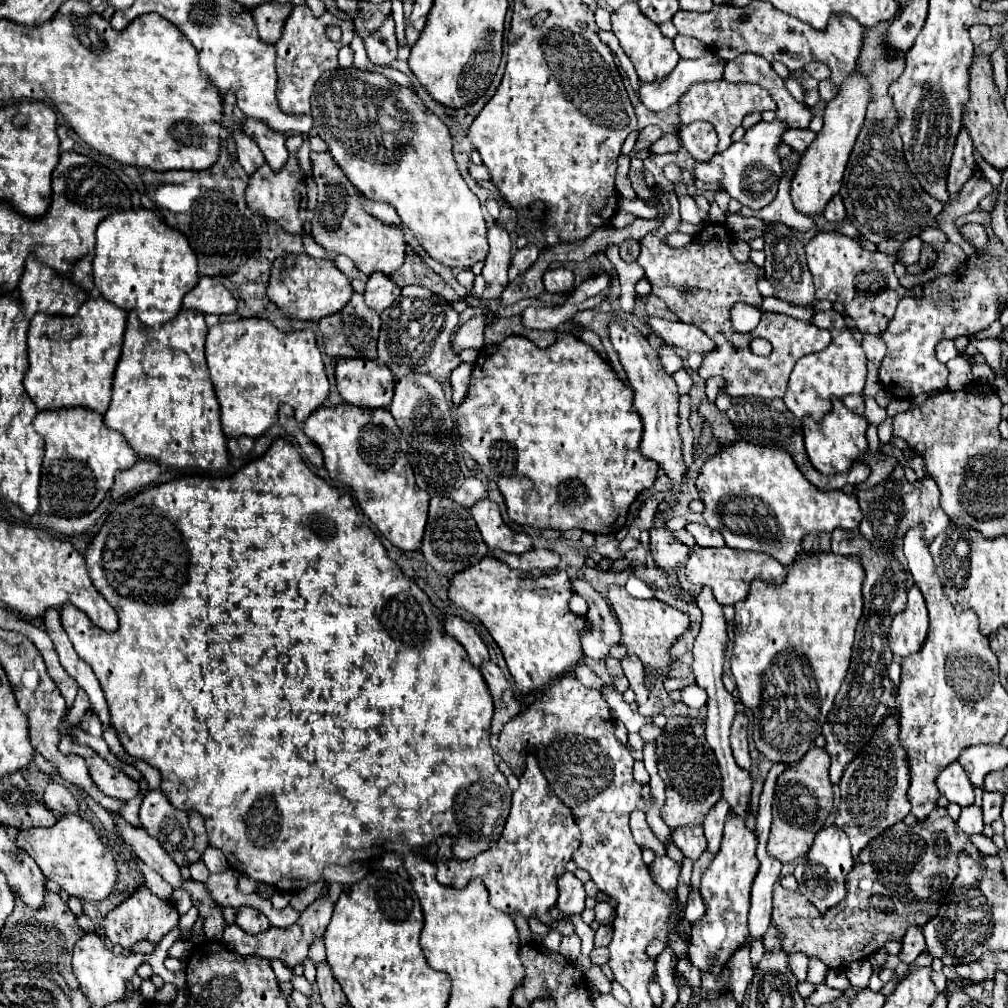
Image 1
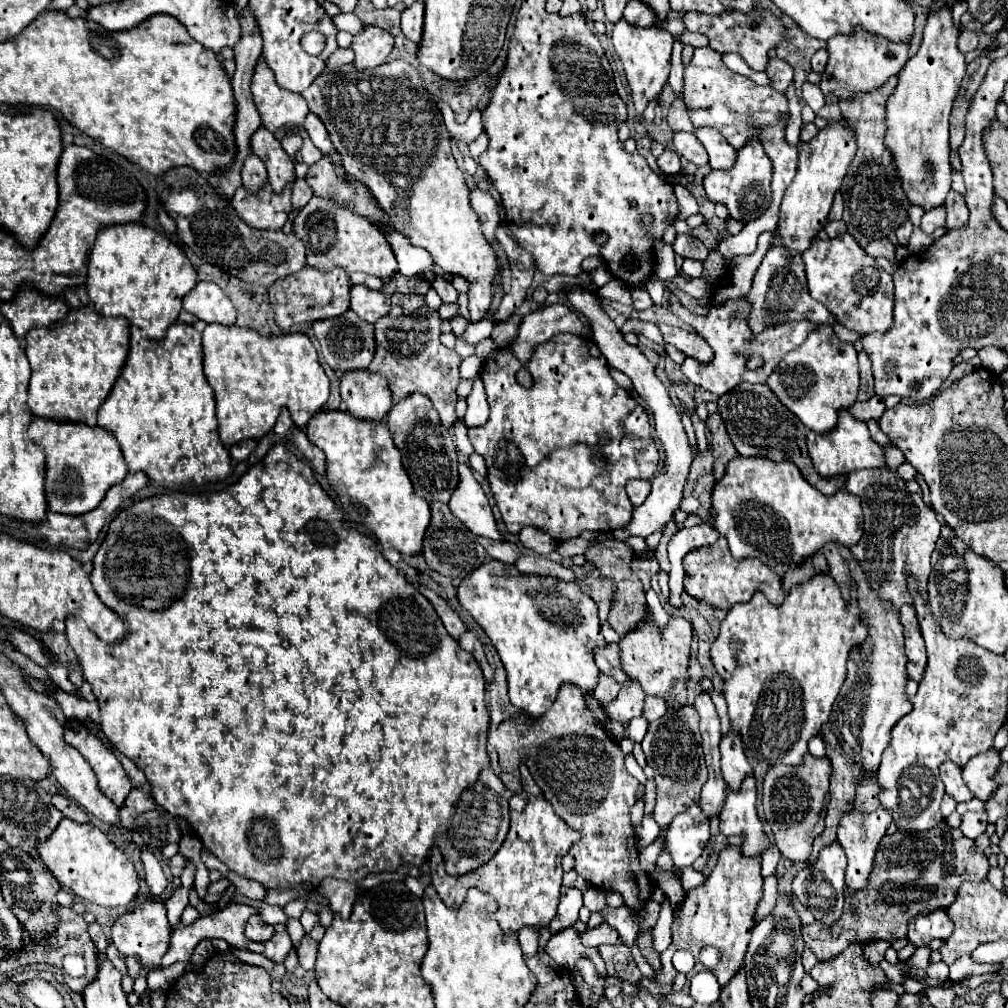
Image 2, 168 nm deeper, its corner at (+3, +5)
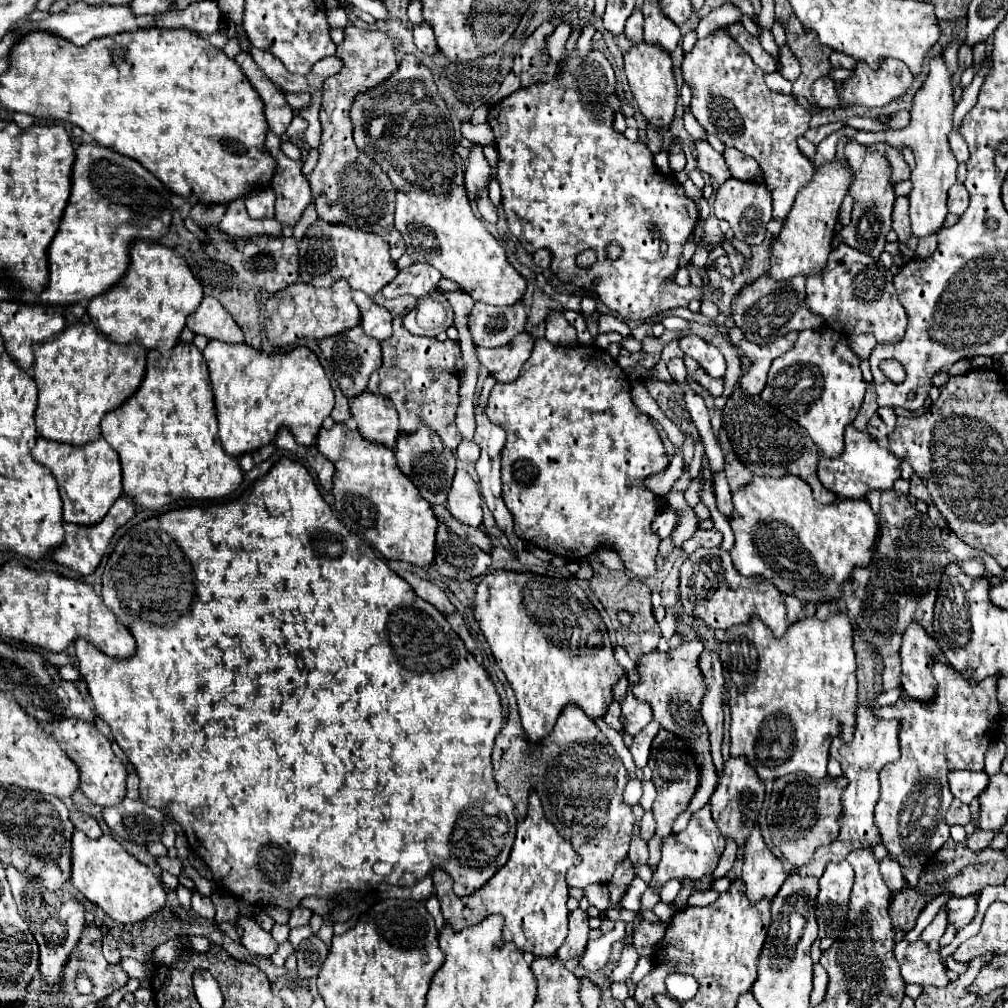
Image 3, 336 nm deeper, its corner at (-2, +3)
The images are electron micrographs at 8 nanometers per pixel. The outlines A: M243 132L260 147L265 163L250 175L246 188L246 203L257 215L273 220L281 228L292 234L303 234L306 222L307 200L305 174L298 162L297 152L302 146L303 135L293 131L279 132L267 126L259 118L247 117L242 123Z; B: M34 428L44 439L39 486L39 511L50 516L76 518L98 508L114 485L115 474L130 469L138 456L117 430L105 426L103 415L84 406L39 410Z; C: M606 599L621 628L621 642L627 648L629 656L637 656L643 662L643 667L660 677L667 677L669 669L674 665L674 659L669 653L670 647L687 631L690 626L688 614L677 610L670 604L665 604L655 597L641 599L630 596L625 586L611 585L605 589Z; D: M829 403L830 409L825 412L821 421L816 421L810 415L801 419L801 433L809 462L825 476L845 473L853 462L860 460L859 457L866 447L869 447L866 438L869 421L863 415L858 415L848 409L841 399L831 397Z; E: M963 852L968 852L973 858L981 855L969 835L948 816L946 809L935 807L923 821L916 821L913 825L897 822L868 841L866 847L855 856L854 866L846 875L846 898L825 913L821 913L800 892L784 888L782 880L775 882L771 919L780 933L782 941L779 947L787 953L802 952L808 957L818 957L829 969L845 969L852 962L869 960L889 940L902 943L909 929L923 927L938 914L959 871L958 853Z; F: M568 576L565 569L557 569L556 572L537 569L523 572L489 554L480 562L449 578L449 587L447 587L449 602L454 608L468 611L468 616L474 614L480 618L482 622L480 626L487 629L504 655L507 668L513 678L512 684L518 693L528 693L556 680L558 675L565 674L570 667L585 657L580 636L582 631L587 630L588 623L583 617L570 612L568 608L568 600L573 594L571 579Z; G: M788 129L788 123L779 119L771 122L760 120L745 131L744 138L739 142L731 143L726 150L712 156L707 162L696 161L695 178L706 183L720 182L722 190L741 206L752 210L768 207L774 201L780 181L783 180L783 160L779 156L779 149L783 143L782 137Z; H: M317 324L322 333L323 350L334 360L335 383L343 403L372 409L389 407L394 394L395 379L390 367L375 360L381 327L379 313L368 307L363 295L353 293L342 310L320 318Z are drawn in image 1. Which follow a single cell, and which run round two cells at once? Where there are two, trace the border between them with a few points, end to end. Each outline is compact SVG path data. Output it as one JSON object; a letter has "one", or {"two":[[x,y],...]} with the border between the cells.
{"A":{"two":[[293,134],[284,141],[287,157],[283,164],[274,170],[265,163]]},"B":"one","C":"one","D":"one","E":"one","F":"one","G":"one","H":{"two":[[333,359],[338,356],[374,359]]}}

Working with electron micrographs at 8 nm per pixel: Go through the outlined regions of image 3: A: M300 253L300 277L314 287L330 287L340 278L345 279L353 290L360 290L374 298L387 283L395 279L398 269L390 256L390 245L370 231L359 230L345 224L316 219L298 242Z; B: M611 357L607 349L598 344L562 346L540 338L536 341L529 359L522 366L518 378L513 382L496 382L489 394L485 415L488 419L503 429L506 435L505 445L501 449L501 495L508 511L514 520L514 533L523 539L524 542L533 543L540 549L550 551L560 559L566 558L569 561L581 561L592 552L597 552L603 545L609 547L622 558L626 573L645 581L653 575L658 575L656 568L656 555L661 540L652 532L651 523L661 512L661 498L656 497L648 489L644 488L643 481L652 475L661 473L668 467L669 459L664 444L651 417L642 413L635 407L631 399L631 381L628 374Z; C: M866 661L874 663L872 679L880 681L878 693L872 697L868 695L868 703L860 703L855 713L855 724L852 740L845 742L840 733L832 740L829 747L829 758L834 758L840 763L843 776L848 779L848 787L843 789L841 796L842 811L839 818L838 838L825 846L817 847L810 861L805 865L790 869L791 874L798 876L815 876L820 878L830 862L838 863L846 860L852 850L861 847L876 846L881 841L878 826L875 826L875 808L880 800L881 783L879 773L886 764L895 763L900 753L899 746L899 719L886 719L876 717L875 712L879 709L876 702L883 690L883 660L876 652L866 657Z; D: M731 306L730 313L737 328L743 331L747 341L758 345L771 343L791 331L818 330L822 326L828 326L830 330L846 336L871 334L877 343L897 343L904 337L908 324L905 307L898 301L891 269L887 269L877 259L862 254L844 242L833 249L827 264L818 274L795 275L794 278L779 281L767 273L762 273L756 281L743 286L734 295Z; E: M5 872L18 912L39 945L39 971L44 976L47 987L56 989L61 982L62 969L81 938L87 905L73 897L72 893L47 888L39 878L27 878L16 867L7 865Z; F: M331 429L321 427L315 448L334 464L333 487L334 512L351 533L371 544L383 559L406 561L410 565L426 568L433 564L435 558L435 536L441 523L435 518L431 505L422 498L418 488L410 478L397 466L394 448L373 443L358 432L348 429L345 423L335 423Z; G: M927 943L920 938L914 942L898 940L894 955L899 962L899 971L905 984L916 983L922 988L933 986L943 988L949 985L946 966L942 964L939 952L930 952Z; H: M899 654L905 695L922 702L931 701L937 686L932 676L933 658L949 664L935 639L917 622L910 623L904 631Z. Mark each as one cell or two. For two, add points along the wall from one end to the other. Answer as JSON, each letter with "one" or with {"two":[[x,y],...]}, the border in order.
{"A":"one","B":"one","C":"one","D":{"two":[[805,276],[805,304],[822,318],[825,325]]},"E":"one","F":"one","G":"one","H":"one"}

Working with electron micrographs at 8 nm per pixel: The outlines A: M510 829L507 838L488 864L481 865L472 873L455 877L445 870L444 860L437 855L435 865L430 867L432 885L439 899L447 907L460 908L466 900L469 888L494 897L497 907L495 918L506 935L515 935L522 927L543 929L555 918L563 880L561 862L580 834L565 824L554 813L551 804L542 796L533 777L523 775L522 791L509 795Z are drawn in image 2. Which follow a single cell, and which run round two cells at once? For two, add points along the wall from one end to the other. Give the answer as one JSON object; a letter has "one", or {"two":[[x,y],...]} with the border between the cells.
{"A":"one"}

